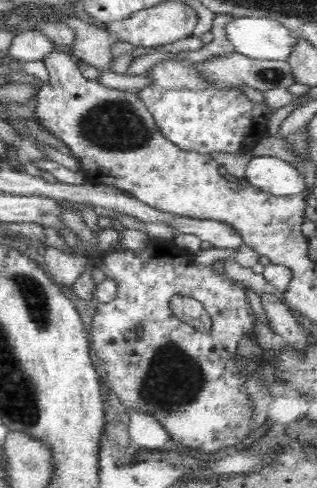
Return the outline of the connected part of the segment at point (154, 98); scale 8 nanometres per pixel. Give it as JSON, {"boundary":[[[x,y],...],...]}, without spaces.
{"boundary":[[[175,57],[153,65],[145,74],[151,83],[136,94],[145,102],[161,133],[181,149],[238,154],[250,150],[255,140],[267,133],[267,123],[275,111],[265,101],[256,103],[239,89],[207,83],[193,63]]]}

